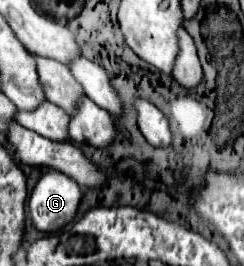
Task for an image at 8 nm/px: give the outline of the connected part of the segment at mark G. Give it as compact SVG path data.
M50 170L36 184L28 208L34 226L42 232L56 232L70 224L78 212L84 192L70 176Z

